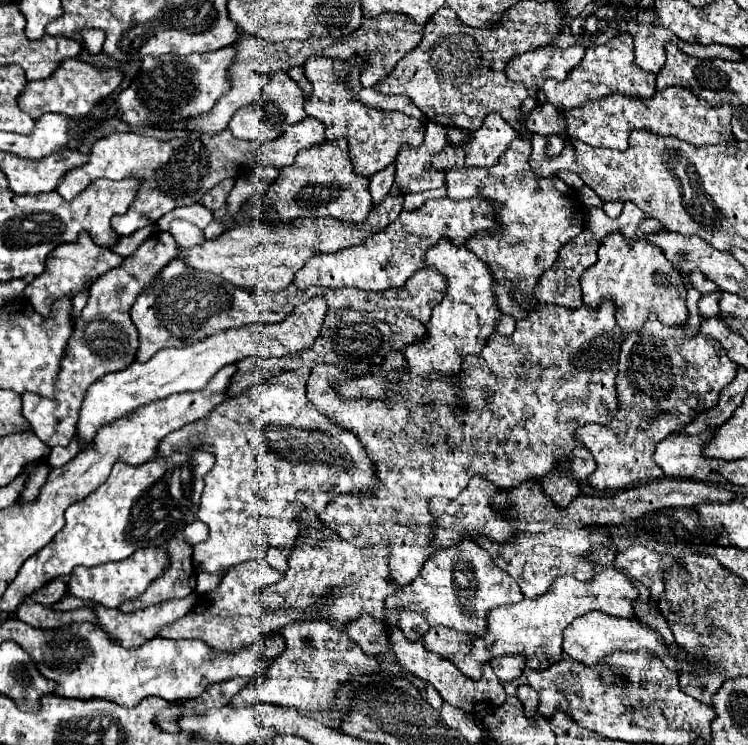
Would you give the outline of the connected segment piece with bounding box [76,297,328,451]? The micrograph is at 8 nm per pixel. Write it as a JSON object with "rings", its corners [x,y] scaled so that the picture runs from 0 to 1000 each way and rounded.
{"rings":[[[430,399],[412,401],[409,407],[398,409],[377,434],[366,436],[326,436],[318,442],[305,442],[291,450],[275,452],[254,466],[243,468],[217,468],[195,487],[179,485],[166,498],[144,501],[123,519],[118,519],[112,530],[112,541],[107,549],[107,562],[102,570],[102,592],[107,595],[107,603],[120,603],[128,581],[134,573],[171,560],[176,552],[182,552],[190,544],[198,544],[203,538],[219,536],[233,528],[246,525],[267,525],[278,517],[278,511],[305,487],[316,487],[326,479],[377,479],[396,471],[404,471],[417,463],[417,458],[425,452],[433,423],[439,417],[439,409]]]}

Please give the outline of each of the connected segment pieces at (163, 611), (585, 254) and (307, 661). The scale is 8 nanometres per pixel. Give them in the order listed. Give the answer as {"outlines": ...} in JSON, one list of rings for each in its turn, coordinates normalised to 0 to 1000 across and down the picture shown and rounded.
{"outlines":[[[[259,796],[251,799],[249,804],[230,804],[230,807],[222,807],[217,812],[206,812],[206,815],[198,815],[193,820],[179,820],[176,826],[174,823],[163,823],[158,817],[142,817],[136,812],[126,812],[120,815],[123,820],[128,820],[128,831],[131,831],[131,842],[144,850],[158,866],[163,866],[166,871],[182,871],[187,868],[193,860],[209,855],[214,850],[214,842],[222,842],[225,836],[233,836],[235,831],[246,828],[262,809],[262,801]]],[[[781,307],[773,318],[767,318],[765,323],[759,323],[749,340],[746,348],[741,353],[738,361],[733,361],[725,372],[722,380],[717,383],[714,391],[714,401],[719,401],[719,407],[741,407],[741,409],[751,409],[751,412],[762,412],[762,415],[773,415],[778,412],[778,391],[775,391],[775,369],[791,358],[791,353],[797,353],[797,337],[799,337],[802,326],[791,318],[791,313],[786,307]]],[[[393,834],[377,842],[377,855],[382,860],[382,874],[366,885],[366,890],[356,898],[356,906],[348,909],[342,917],[326,922],[321,930],[310,936],[310,946],[342,946],[342,944],[369,944],[393,949],[404,957],[441,952],[447,944],[447,928],[452,917],[468,914],[471,901],[495,903],[505,898],[500,882],[489,879],[481,866],[468,860],[460,847],[449,847],[439,842],[439,836],[428,834]]]]}

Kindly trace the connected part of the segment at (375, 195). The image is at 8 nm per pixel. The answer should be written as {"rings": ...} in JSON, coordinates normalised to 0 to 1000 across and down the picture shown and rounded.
{"rings":[[[521,221],[495,238],[495,262],[500,267],[497,275],[508,272],[508,267],[513,267],[519,262],[524,246],[527,246],[527,221]]]}

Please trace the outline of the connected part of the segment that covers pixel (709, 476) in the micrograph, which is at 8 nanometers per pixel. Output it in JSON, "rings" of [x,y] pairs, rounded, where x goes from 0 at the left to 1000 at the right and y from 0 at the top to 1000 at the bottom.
{"rings":[[[941,579],[925,587],[896,584],[877,597],[874,619],[890,640],[930,643],[939,648],[965,648],[968,643],[960,638],[963,621],[949,619],[939,611],[939,600],[947,587],[952,587],[952,579]]]}

